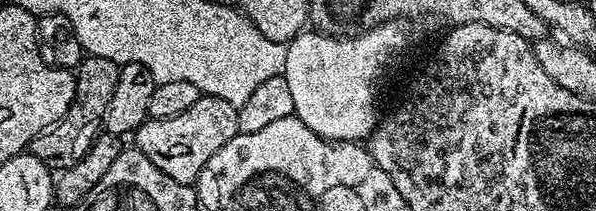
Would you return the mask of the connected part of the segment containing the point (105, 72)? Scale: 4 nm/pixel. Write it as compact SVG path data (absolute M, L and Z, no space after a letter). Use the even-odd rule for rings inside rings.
M94 54L82 57L75 68L77 87L71 108L67 108L56 126L46 130L44 134L38 134L31 143L31 153L43 160L43 164L50 170L60 172L83 160L87 148L91 148L97 135L102 133L109 101L115 92L115 84L119 84L120 71L121 66L113 58Z

